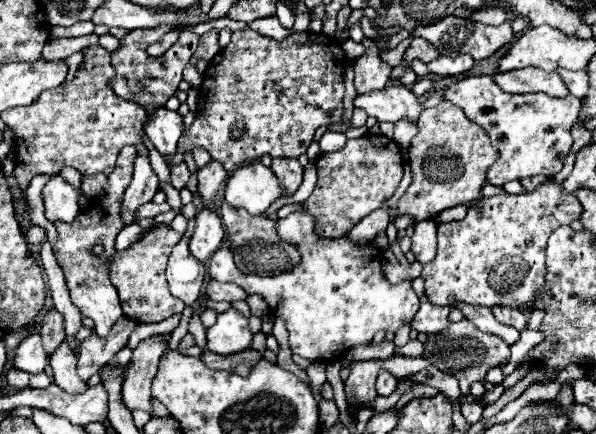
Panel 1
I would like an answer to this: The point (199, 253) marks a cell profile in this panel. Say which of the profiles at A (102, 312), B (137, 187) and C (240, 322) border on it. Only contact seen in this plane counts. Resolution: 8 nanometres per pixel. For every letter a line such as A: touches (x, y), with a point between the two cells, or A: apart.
A: apart
B: apart
C: apart

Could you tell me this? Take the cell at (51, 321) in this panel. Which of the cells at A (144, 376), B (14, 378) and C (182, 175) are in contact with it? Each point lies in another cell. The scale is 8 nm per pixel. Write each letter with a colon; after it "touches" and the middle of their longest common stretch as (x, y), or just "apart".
A: apart
B: apart
C: apart

